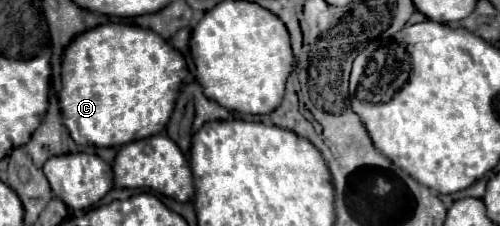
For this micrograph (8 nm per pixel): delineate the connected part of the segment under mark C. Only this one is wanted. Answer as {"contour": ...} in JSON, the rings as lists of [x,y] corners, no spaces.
{"contour":[[[103,24],[79,34],[67,46],[61,66],[63,88],[59,92],[59,106],[64,125],[77,144],[103,148],[123,146],[163,132],[187,74],[185,60],[179,50],[159,34],[131,24]]]}

